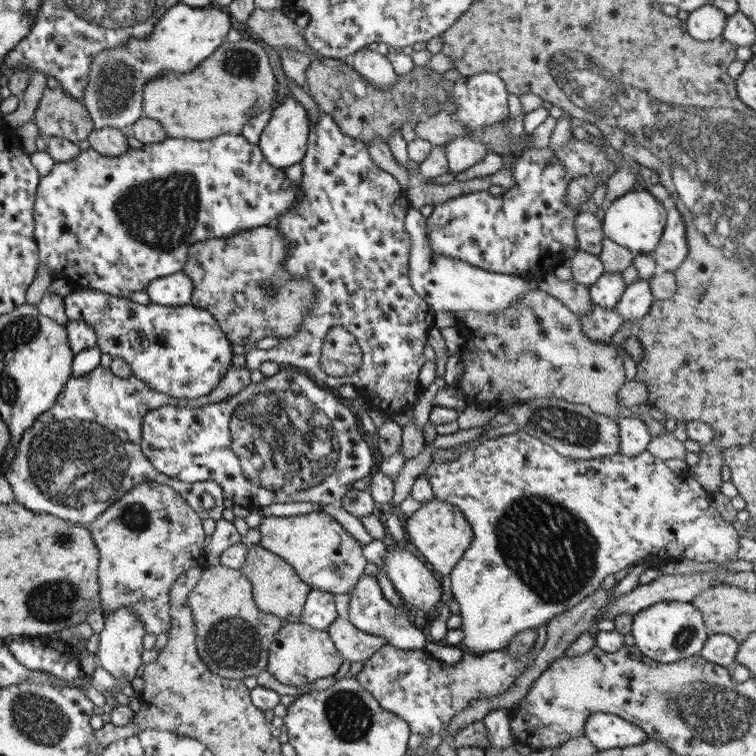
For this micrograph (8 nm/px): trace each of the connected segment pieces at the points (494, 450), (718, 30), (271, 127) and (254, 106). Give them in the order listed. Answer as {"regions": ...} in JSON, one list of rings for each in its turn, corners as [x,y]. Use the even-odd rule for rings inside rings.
{"regions":[[[[521,430],[499,435],[497,438],[487,438],[481,442],[473,441],[473,444],[467,446],[467,450],[463,452],[459,450],[457,456],[451,460],[441,463],[430,461],[422,476],[431,484],[434,498],[457,506],[473,534],[469,546],[444,578],[446,593],[451,595],[459,605],[461,617],[459,628],[463,632],[463,637],[457,644],[460,651],[469,652],[471,656],[483,656],[487,652],[501,651],[519,631],[529,627],[537,628],[544,622],[549,622],[553,617],[575,606],[585,596],[597,590],[608,574],[621,575],[643,560],[654,559],[662,563],[665,560],[689,558],[695,562],[711,562],[711,564],[725,564],[737,560],[739,537],[731,522],[723,520],[723,515],[711,506],[711,495],[698,485],[693,476],[672,472],[663,461],[646,450],[631,457],[617,452],[594,459],[569,459],[555,452],[543,441]]],[[[709,4],[688,12],[684,25],[688,35],[698,41],[713,40],[722,34],[725,16]]],[[[286,96],[281,104],[271,109],[271,116],[261,131],[256,145],[271,166],[284,169],[300,162],[303,158],[307,148],[307,131],[309,131],[309,120],[304,108],[293,97]]],[[[240,39],[234,42],[229,42],[227,40],[223,41],[219,47],[215,49],[205,60],[202,60],[193,70],[187,72],[187,74],[163,74],[163,76],[155,76],[155,78],[151,78],[151,80],[147,80],[145,84],[143,84],[143,90],[141,90],[140,96],[140,115],[143,117],[147,117],[153,120],[156,120],[162,127],[164,127],[164,131],[166,132],[167,137],[175,137],[175,138],[184,138],[189,140],[209,140],[210,138],[219,136],[223,133],[231,133],[232,135],[240,135],[243,130],[243,125],[254,116],[261,114],[265,109],[270,108],[271,104],[273,104],[272,98],[275,96],[275,90],[273,89],[275,86],[275,78],[273,77],[273,72],[271,71],[271,67],[269,67],[269,62],[267,61],[267,54],[265,50],[263,50],[262,43],[257,40],[246,40]]]]}

